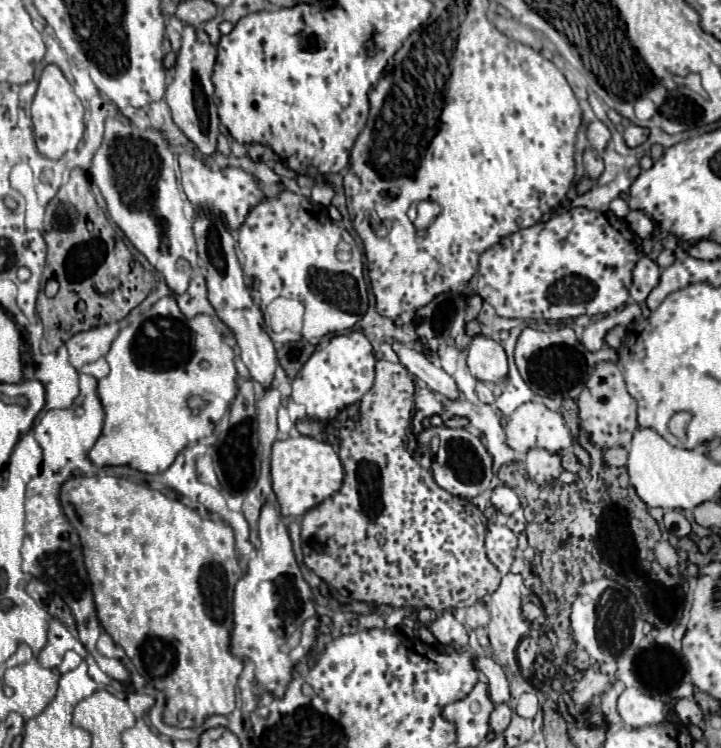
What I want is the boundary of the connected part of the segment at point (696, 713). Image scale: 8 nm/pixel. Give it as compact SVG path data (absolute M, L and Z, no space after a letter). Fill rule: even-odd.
M680 698L674 704L674 712L678 714L678 718L682 720L682 724L694 724L694 726L702 726L702 710L696 704L696 700L692 698Z

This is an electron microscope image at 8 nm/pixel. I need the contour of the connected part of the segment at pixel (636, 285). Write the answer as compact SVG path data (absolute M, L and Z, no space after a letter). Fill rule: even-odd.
M642 256L638 260L638 266L634 266L634 278L632 278L632 286L630 286L630 296L636 302L644 302L646 296L650 294L650 290L654 288L660 278L661 270L648 256Z

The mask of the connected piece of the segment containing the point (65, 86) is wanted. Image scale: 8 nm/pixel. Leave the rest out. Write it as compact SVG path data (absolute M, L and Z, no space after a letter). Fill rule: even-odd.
M50 64L44 68L42 78L38 82L38 92L32 100L30 110L32 110L36 146L42 156L58 160L66 152L76 150L76 146L84 134L84 106L82 106L80 98L74 94L72 84L64 78L64 74L58 66Z

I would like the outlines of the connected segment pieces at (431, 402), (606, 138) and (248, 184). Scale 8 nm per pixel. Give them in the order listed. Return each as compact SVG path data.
M422 384L416 386L416 414L412 418L412 432L420 434L422 428L422 420L430 418L432 414L442 414L444 416L444 408L442 404L434 398L432 392L428 392Z
M594 120L592 124L588 124L588 144L592 150L596 152L604 152L608 142L610 142L610 130L600 122L600 120Z
M188 152L178 154L178 162L180 162L180 184L188 200L192 202L194 210L222 214L232 230L240 228L252 206L264 200L264 192L258 188L258 182L242 168L210 168Z

